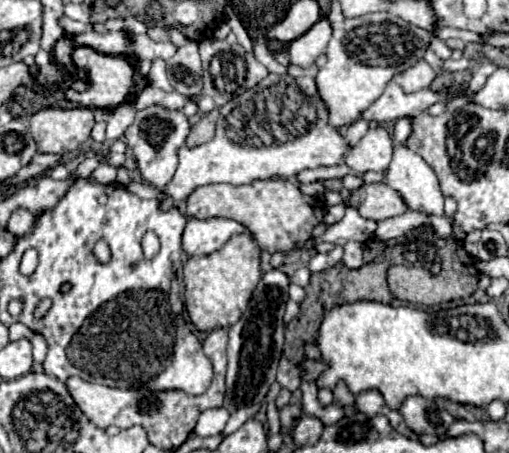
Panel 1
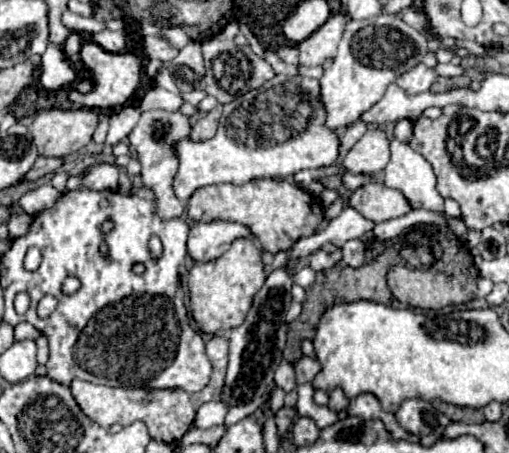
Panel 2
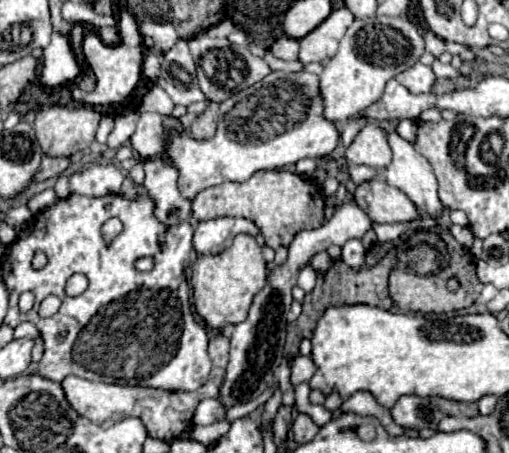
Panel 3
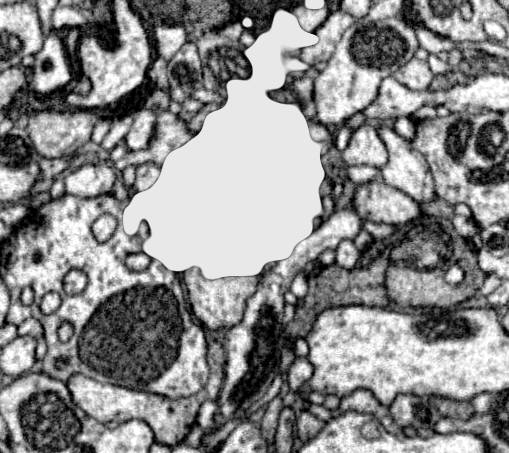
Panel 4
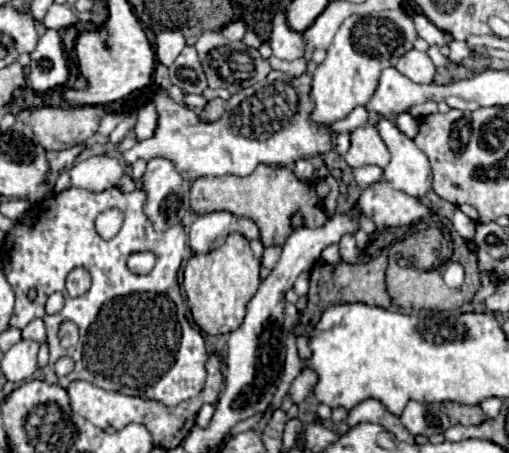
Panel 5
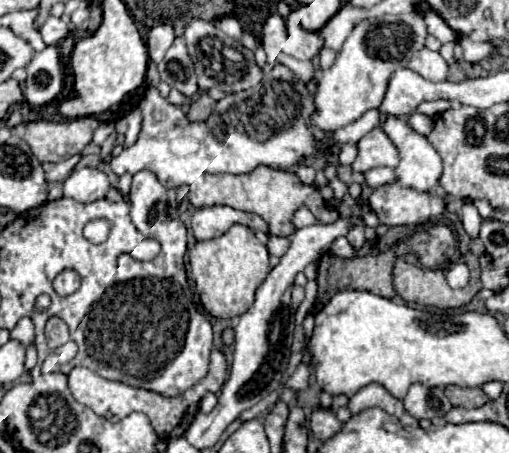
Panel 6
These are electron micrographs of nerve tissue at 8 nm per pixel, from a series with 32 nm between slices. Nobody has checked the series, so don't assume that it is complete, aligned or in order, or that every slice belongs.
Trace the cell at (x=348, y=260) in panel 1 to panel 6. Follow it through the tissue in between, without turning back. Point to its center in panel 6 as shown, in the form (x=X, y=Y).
(x=356, y=238)

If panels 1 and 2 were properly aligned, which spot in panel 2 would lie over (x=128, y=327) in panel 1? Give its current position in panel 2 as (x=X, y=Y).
(x=132, y=329)

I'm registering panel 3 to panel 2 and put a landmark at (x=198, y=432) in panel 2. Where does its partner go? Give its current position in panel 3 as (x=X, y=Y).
(x=196, y=430)

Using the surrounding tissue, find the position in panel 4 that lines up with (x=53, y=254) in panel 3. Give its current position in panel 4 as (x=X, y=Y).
(x=50, y=251)

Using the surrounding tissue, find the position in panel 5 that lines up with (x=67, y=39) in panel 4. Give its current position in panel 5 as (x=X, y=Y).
(x=64, y=39)

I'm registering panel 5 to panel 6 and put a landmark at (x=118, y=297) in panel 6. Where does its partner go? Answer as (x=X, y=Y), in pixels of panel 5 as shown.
(x=116, y=311)

